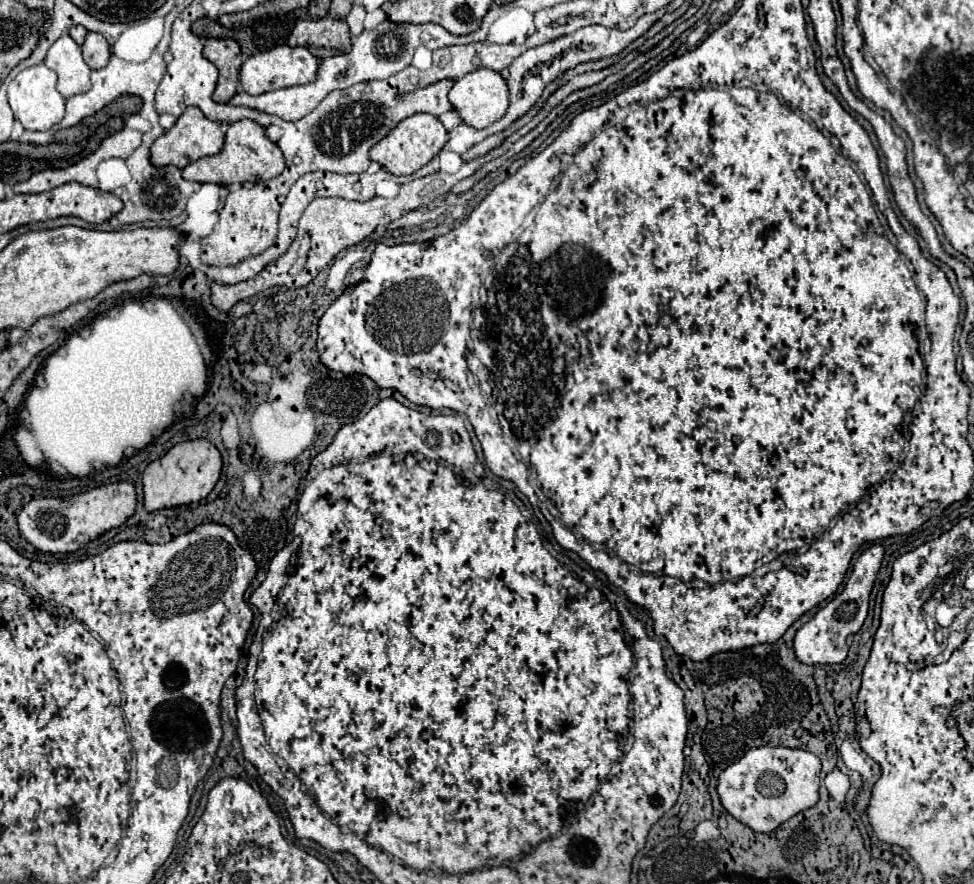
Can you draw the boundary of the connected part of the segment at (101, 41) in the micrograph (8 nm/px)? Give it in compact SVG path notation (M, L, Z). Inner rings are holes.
M89 32L81 48L83 48L83 58L85 58L87 66L93 70L103 68L111 58L111 48L109 48L107 40L97 32Z

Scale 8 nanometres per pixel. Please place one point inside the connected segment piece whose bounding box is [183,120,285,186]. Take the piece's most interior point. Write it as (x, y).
(248, 155)

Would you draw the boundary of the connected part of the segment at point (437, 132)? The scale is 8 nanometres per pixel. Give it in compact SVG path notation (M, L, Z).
M415 114L407 120L403 120L397 128L393 128L381 142L377 142L369 156L373 162L381 164L383 168L387 168L391 174L401 176L401 174L413 174L419 168L423 168L431 158L435 158L441 148L447 144L449 136L447 130L443 128L443 124L429 114Z

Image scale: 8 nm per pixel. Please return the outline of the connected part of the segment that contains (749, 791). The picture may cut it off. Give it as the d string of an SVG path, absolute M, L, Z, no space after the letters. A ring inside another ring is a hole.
M761 746L719 774L717 792L723 808L755 832L773 832L791 816L811 808L819 800L821 762L807 750Z

